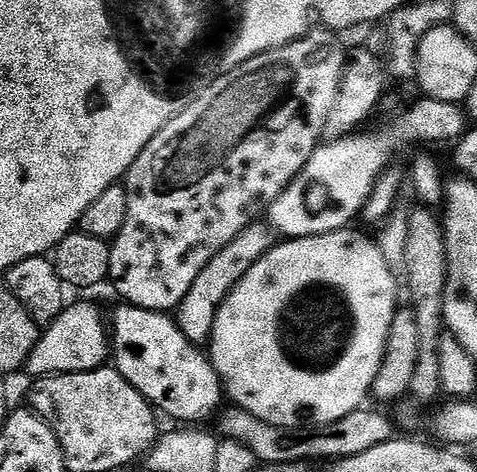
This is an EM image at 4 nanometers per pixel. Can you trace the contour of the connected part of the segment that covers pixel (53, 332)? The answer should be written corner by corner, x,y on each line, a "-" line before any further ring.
67,303
66,309
41,329
36,346
25,366
31,377
55,376
56,374
76,374
91,372
103,367
112,352
112,342
108,337
108,320
94,304

